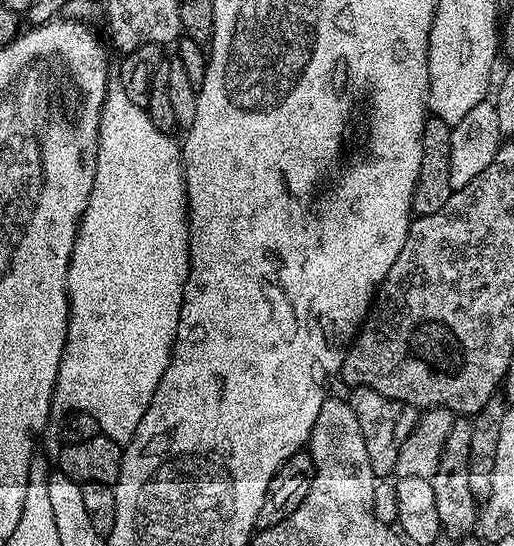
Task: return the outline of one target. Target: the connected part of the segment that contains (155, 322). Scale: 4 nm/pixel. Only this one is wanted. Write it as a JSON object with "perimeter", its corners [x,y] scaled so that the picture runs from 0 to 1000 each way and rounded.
{"perimeter":[[[228,147],[210,148],[208,174],[193,214],[193,255],[189,256],[189,311],[181,322],[181,352],[173,352],[173,370],[165,374],[161,394],[154,399],[154,423],[142,447],[142,462],[134,476],[130,500],[130,540],[134,542],[134,601],[126,623],[126,645],[119,652],[119,670],[107,690],[109,745],[125,744],[130,755],[160,755],[189,769],[195,789],[222,810],[245,813],[253,810],[259,791],[267,791],[267,777],[274,777],[274,762],[290,747],[298,733],[298,718],[305,718],[305,703],[313,703],[313,689],[321,689],[321,674],[333,663],[333,639],[344,615],[344,593],[352,579],[356,529],[372,496],[368,476],[368,425],[364,423],[364,339],[356,328],[356,286],[346,258],[333,255],[323,238],[298,227],[292,209],[280,196],[259,190],[251,176],[235,161]]]}

